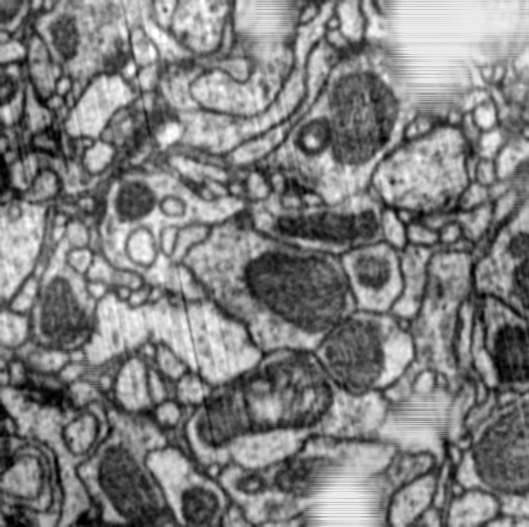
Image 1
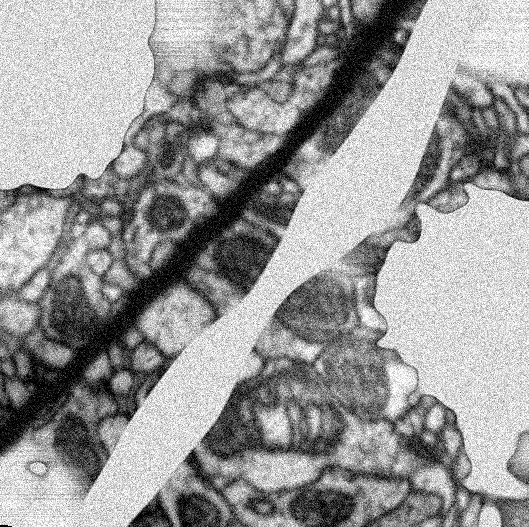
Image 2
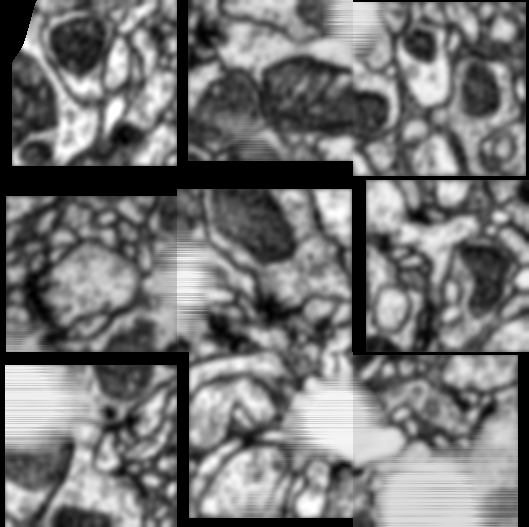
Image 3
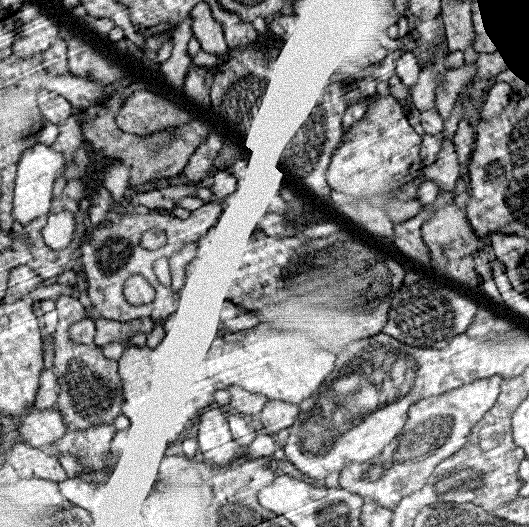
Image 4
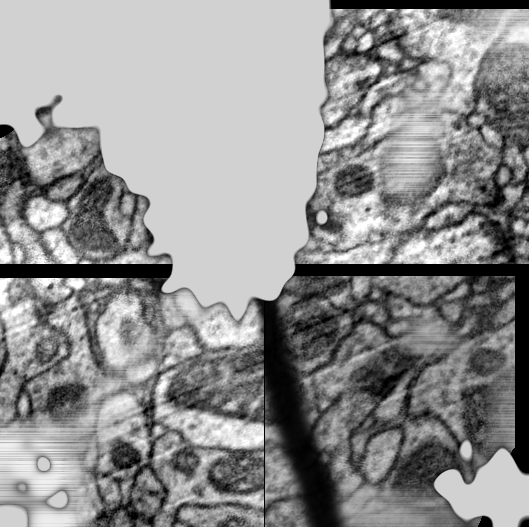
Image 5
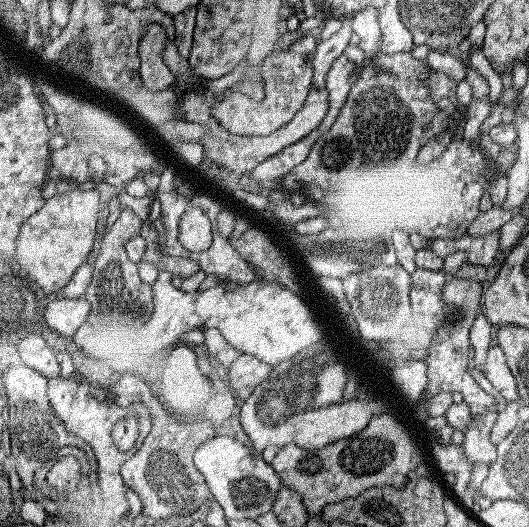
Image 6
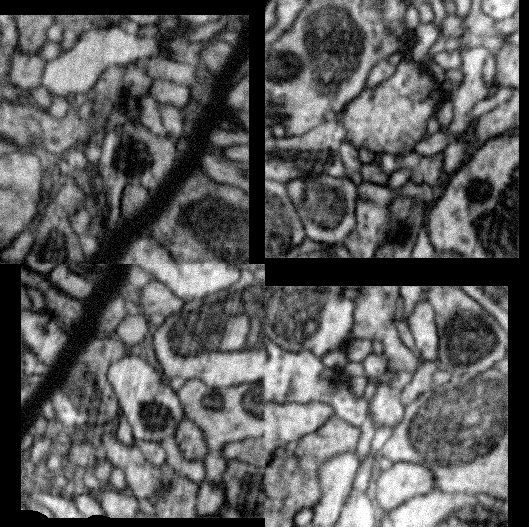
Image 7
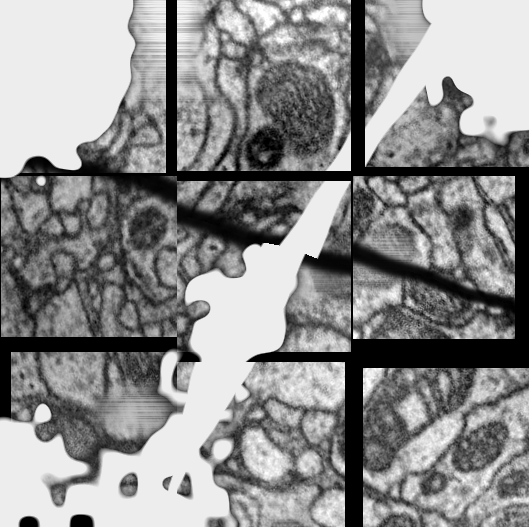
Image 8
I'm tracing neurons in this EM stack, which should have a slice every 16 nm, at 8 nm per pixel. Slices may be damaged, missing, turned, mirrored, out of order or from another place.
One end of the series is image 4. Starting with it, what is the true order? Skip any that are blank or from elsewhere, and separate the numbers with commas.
4, 1, 2, 8, 6, 7, 3, 5

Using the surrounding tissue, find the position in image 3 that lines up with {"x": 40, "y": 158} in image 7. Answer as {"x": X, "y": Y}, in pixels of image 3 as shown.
{"x": 438, "y": 378}

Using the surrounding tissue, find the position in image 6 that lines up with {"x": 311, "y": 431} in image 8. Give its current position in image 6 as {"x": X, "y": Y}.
{"x": 239, "y": 376}

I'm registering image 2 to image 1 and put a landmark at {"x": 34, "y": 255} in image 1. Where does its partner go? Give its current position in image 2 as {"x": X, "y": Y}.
{"x": 49, "y": 249}

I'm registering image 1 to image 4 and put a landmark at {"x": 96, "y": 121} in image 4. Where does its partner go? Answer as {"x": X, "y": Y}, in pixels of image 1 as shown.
{"x": 173, "y": 78}

